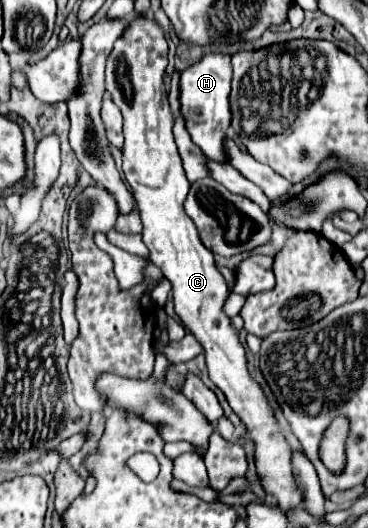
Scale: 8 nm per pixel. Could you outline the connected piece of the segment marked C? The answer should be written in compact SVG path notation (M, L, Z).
M135 17L129 23L127 33L123 33L123 37L115 43L105 71L107 93L123 113L123 173L141 211L143 243L151 253L149 259L173 285L175 313L181 317L185 329L203 345L209 379L225 393L231 409L247 425L249 439L255 441L257 471L267 495L275 497L279 509L301 507L301 491L295 485L291 469L291 447L283 439L259 383L247 371L245 349L237 331L231 329L229 317L221 311L225 297L229 295L227 283L213 263L213 253L203 247L195 223L183 209L189 193L189 181L181 167L181 157L171 133L173 115L169 111L167 91L163 85L165 67L167 41L163 37L163 29L151 17Z

